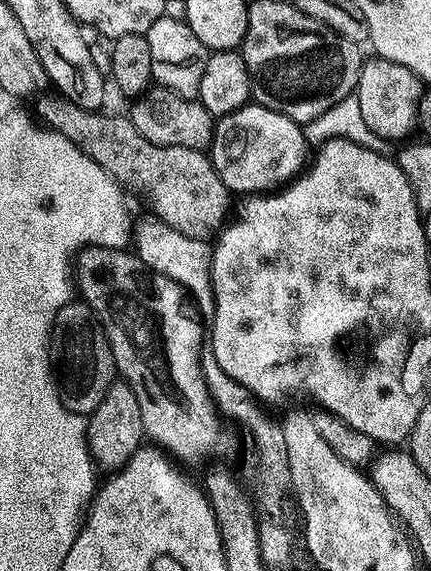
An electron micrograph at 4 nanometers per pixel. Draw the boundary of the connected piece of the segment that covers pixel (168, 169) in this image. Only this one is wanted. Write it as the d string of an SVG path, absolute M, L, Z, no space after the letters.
M51 94L39 97L35 103L37 117L49 128L64 134L78 148L84 150L93 161L108 173L125 190L132 191L147 200L153 215L164 221L174 230L188 237L198 239L209 239L216 231L225 227L229 219L230 199L232 194L224 186L223 180L214 168L214 163L205 151L191 150L186 146L156 146L140 134L136 126L132 125L130 118L122 114L104 114L105 112L84 111L82 107L76 106L70 100L62 96L50 96Z

